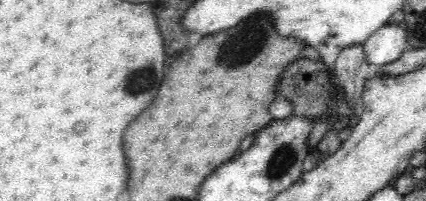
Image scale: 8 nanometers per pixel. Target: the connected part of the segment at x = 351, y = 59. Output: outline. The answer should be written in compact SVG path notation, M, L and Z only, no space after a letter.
M362 46L346 48L335 63L335 75L346 92L352 109L347 125L354 129L363 113L363 89L366 80L372 75L373 68L363 54Z

